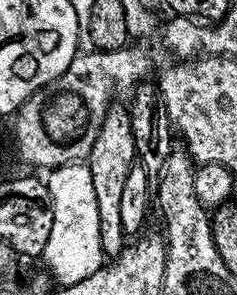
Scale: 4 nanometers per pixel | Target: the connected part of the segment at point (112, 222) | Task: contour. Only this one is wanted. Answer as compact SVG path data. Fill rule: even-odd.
M109 108L105 113L98 135L94 139L94 147L88 153L86 164L94 179L94 199L98 199L98 226L101 236L101 251L108 259L115 259L123 251L126 234L122 227L120 200L122 187L126 183L126 175L130 175L136 161L136 148L132 134L132 119L127 108Z

